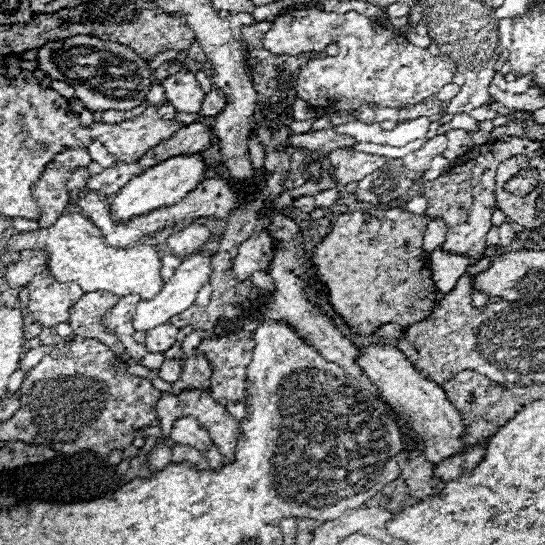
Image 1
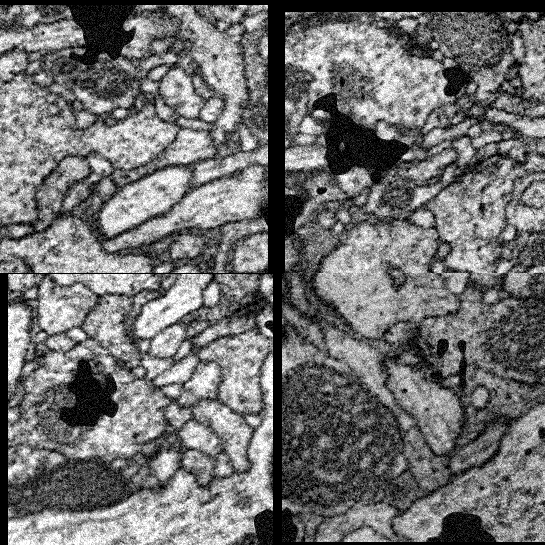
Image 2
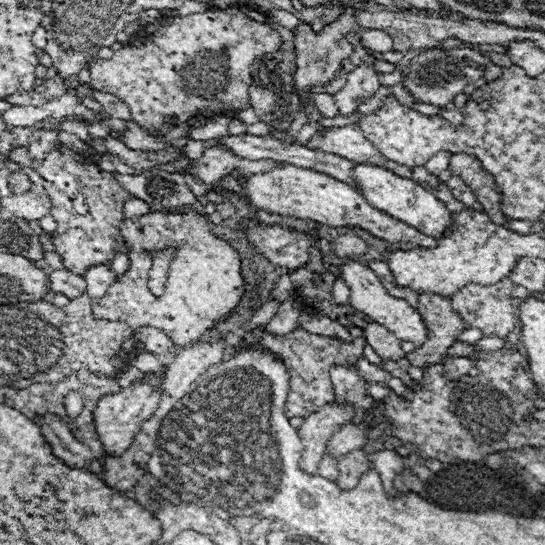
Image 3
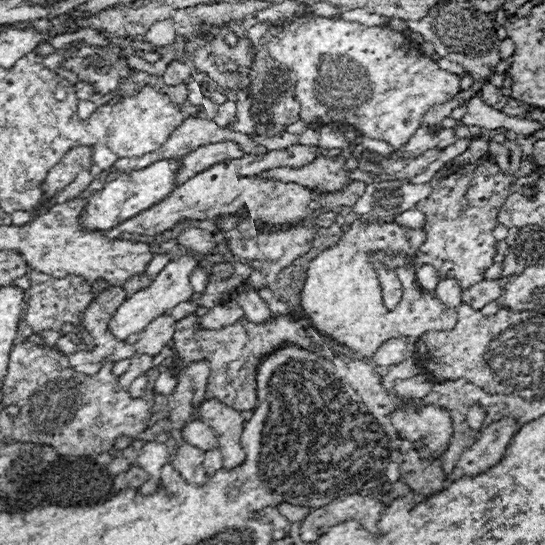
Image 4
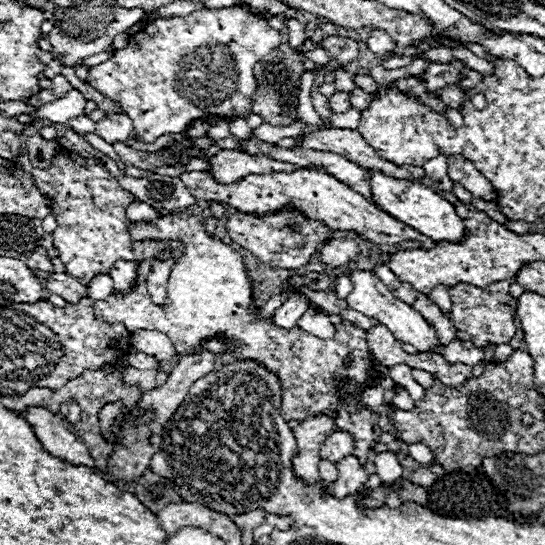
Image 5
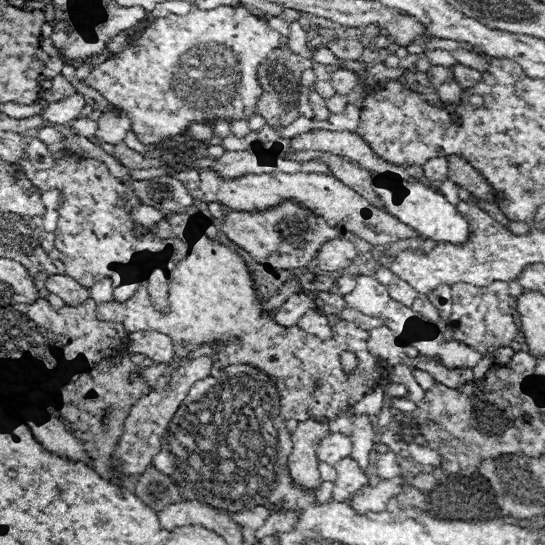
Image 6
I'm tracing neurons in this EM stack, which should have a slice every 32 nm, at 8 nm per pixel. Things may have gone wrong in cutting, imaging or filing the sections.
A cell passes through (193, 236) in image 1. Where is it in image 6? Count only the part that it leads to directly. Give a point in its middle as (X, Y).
(335, 256)

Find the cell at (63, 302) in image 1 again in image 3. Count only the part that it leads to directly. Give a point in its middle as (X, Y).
(490, 307)

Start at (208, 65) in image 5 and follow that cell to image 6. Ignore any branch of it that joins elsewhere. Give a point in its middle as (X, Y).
(200, 67)

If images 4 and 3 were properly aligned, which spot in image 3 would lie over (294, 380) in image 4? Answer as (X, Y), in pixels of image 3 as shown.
(246, 389)

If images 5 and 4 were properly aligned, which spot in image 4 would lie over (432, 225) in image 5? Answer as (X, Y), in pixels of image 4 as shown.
(108, 216)

